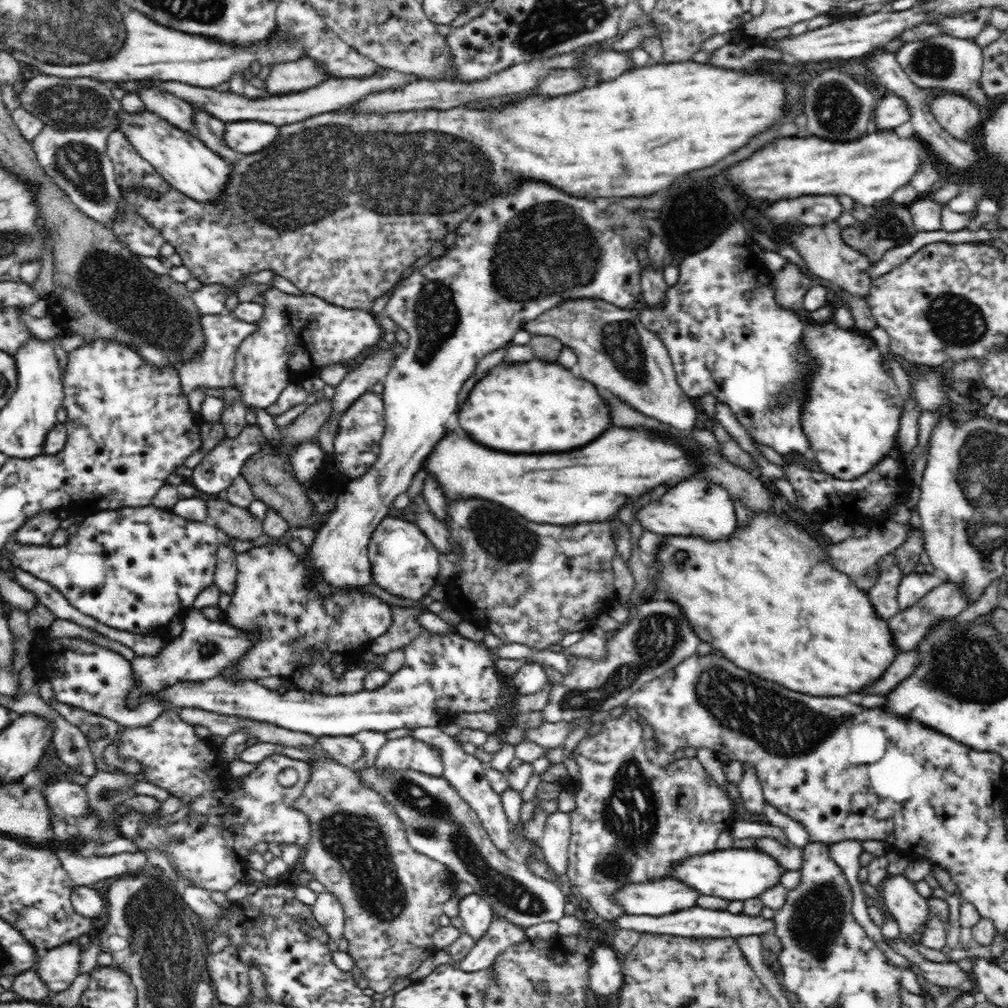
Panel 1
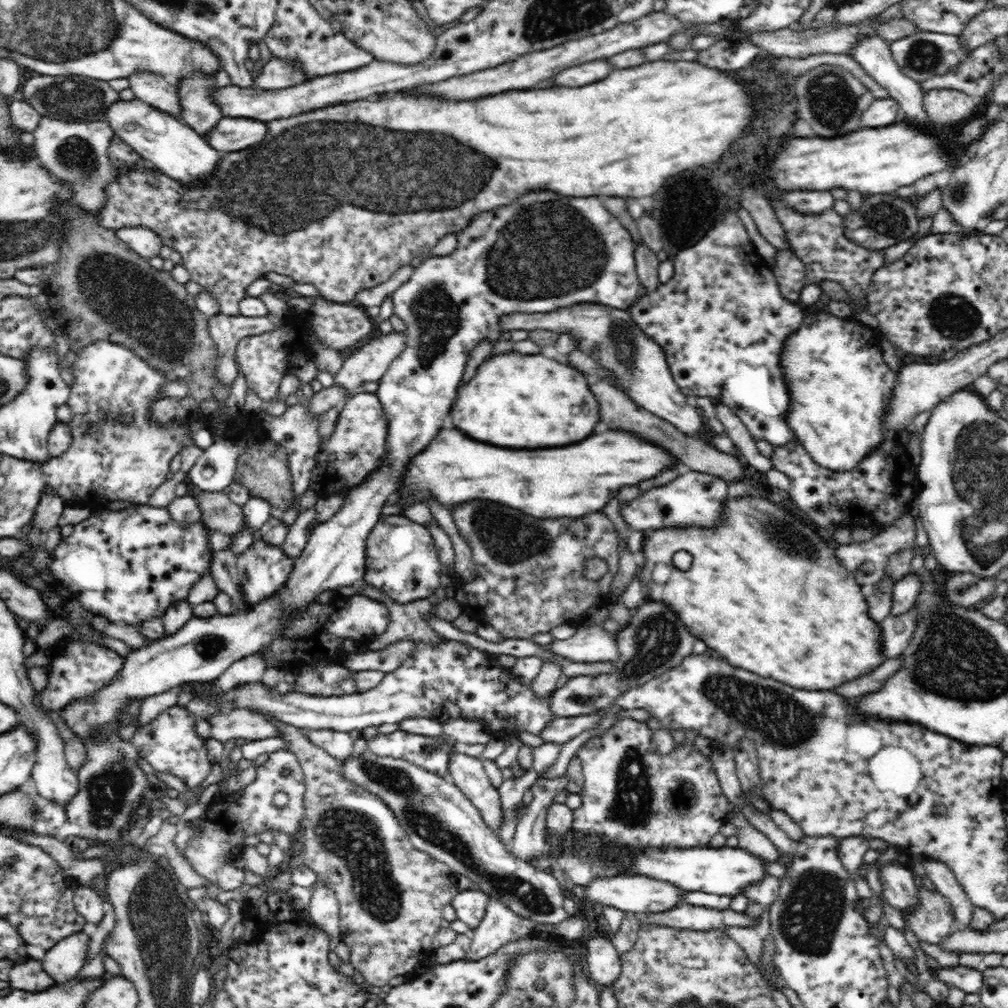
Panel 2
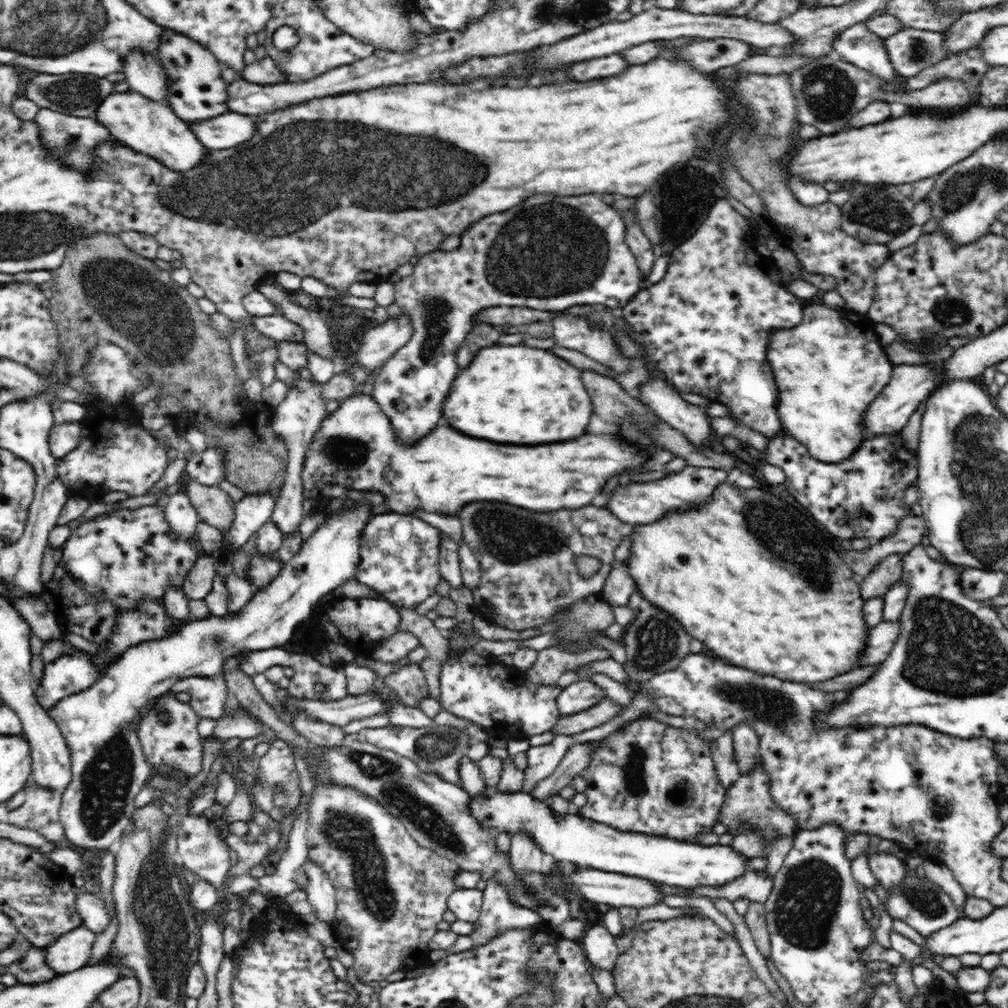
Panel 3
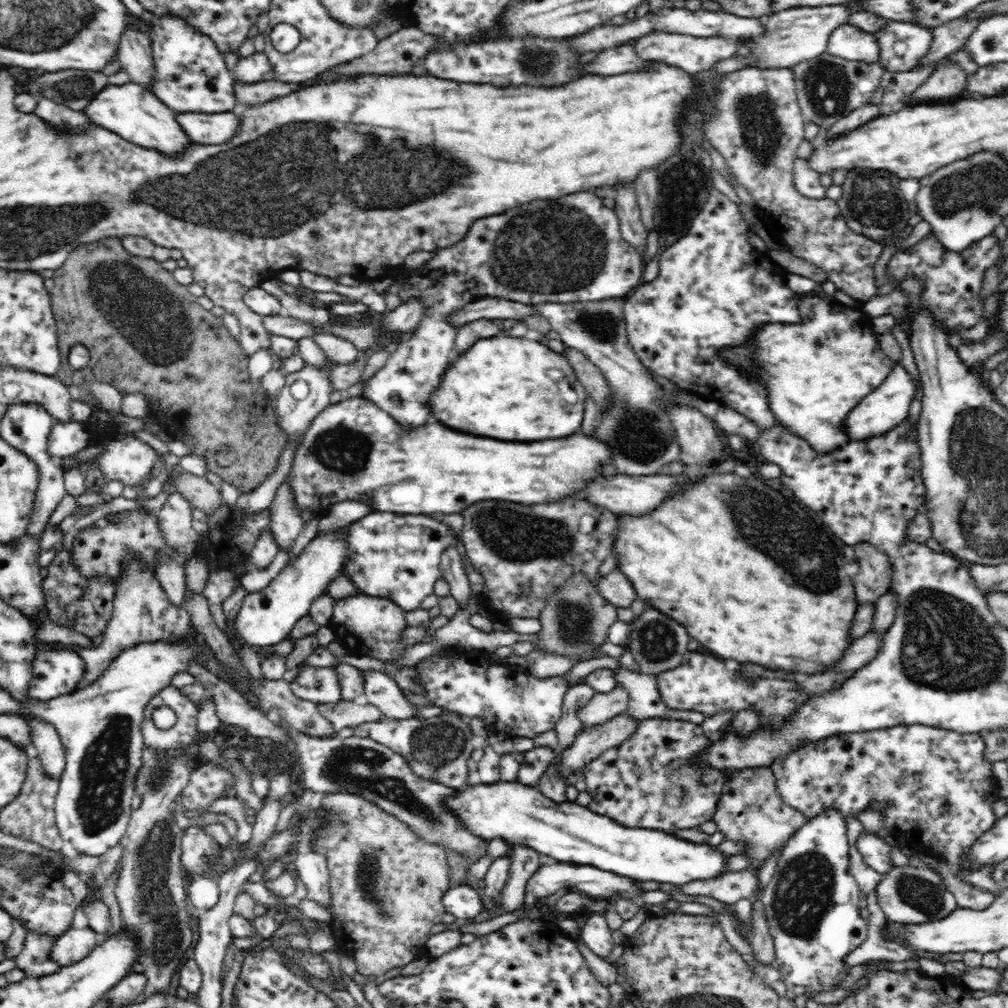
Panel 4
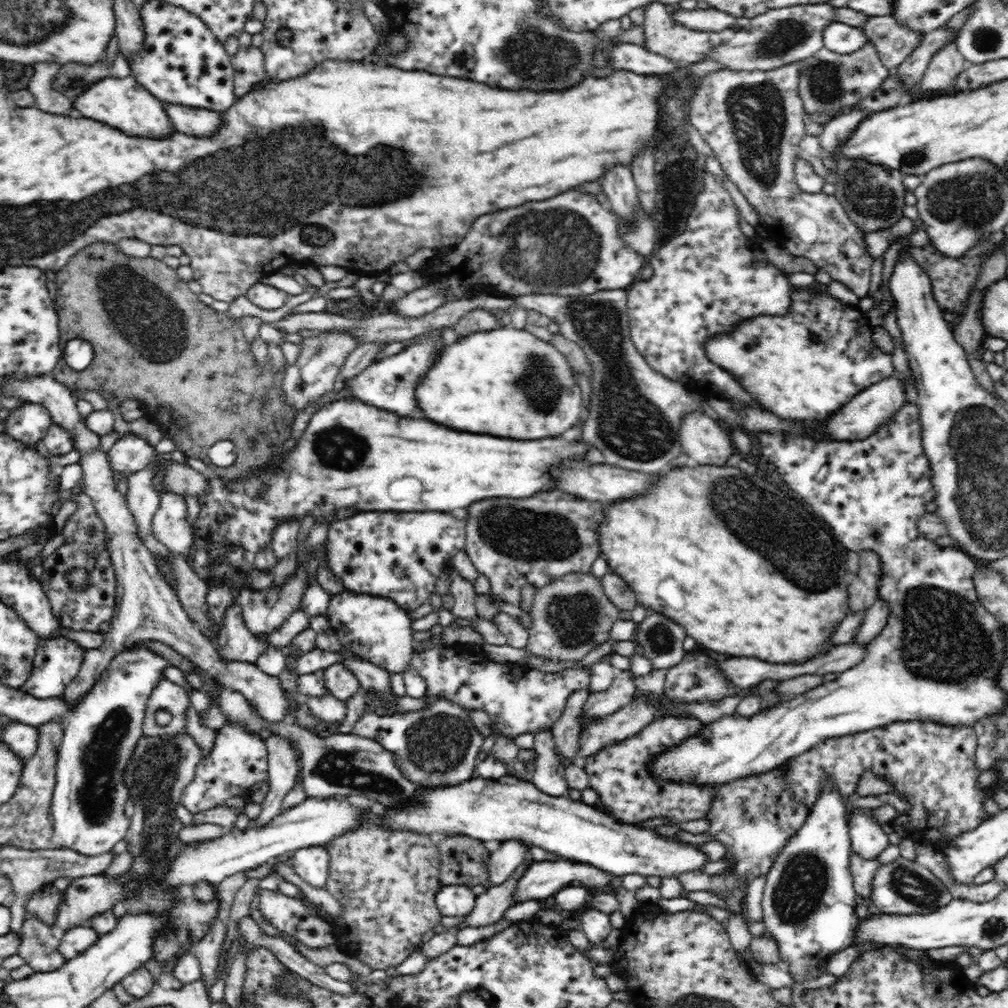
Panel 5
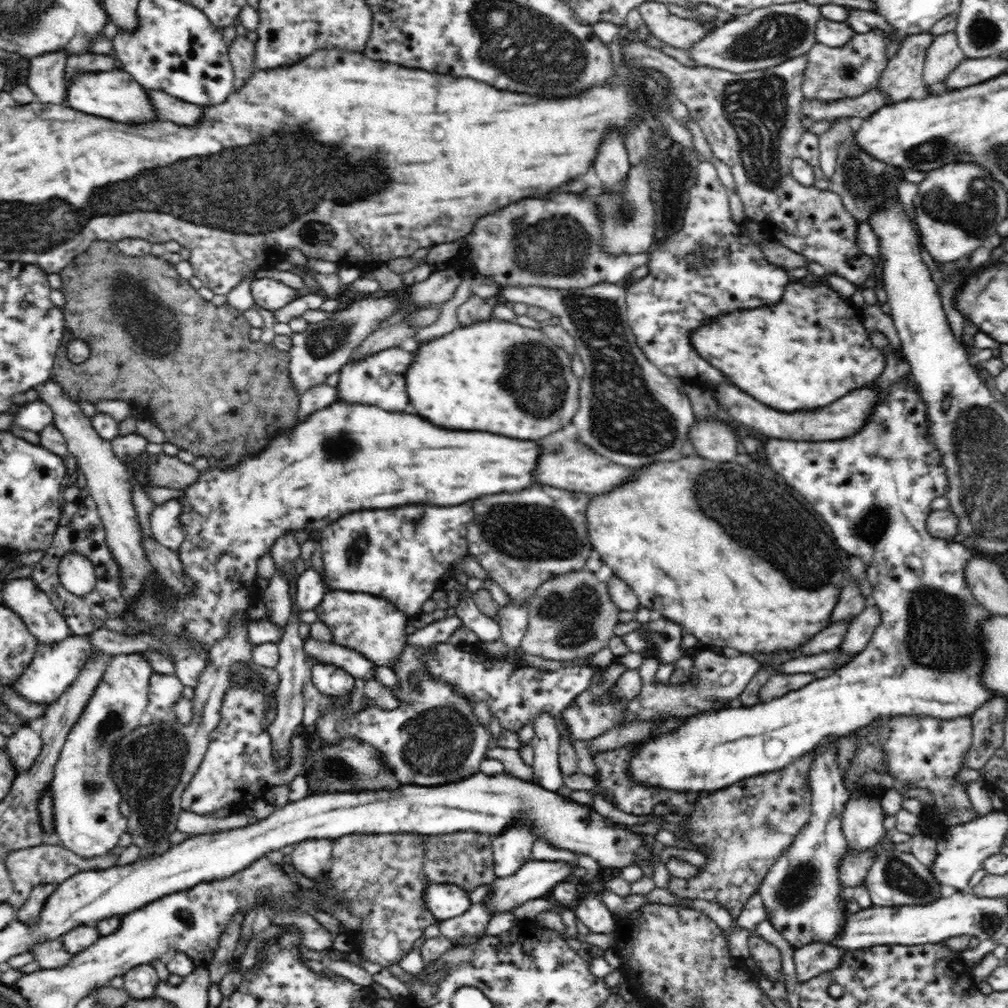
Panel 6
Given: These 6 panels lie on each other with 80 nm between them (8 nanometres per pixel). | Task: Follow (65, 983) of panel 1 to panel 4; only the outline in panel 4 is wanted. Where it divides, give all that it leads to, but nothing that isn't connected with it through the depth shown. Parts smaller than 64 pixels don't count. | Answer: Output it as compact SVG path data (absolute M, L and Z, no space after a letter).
M71 927L56 938L55 944L52 945L51 959L61 967L70 966L88 956L90 950L96 947L100 940L100 934L89 927L83 930Z

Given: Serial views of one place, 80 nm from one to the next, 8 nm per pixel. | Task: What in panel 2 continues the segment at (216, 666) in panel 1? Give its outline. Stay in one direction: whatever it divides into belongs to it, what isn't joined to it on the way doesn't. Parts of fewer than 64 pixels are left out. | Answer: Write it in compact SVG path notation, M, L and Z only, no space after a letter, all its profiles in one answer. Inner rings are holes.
M540 190L540 192L530 192L530 194L524 194L520 196L519 199L516 199L513 203L509 205L495 208L492 211L481 212L478 216L475 216L470 223L468 223L459 233L456 233L458 239L458 244L451 254L445 256L436 256L428 257L422 263L414 268L413 273L410 279L404 282L398 289L396 289L392 294L393 302L393 313L401 318L406 325L406 335L407 335L407 345L404 347L404 350L400 353L400 356L396 356L394 360L390 363L388 371L384 374L384 377L381 377L379 381L379 388L376 392L377 398L380 400L381 406L383 407L384 415L386 416L386 421L388 421L388 455L385 456L383 463L375 470L371 472L371 475L367 476L367 479L352 487L351 489L344 490L343 494L343 503L342 507L330 520L324 523L320 523L315 526L314 530L311 533L308 533L308 542L306 542L306 548L302 550L302 554L298 558L294 559L294 564L292 564L292 572L288 576L288 582L274 594L274 596L268 596L266 600L262 600L260 604L256 606L250 606L250 608L240 609L238 612L228 615L213 615L211 617L198 617L194 615L178 632L174 632L172 636L164 636L162 639L156 639L153 642L150 642L145 648L132 650L129 653L129 656L124 658L124 666L120 668L118 676L104 688L100 688L96 694L92 694L90 698L82 698L82 700L72 700L72 704L66 704L64 708L58 711L59 715L66 724L77 734L82 742L85 744L87 749L87 761L85 765L82 765L77 772L78 777L78 792L76 796L70 798L70 802L66 804L66 822L71 822L78 824L85 830L85 839L90 842L91 845L94 844L103 844L108 842L108 840L115 841L117 835L121 833L124 827L128 826L128 816L130 816L130 811L138 806L142 799L142 792L144 788L151 786L151 783L146 779L146 773L138 767L134 760L140 758L139 752L135 749L131 740L124 740L118 737L118 730L124 727L125 715L128 700L134 698L140 699L140 702L143 698L154 697L156 695L166 692L170 688L180 686L180 684L185 684L188 682L211 682L216 680L224 670L229 666L232 666L236 660L244 658L246 656L251 656L252 654L258 653L267 646L285 629L285 626L300 612L303 611L312 601L317 600L318 595L324 590L332 590L337 594L342 594L346 590L353 588L357 584L363 583L364 570L365 570L365 556L366 556L366 539L368 534L372 532L372 528L379 522L379 519L383 516L382 509L384 508L388 498L391 498L392 494L400 488L402 480L404 480L404 470L408 466L408 460L414 458L414 454L420 454L432 440L434 436L442 430L440 426L444 424L444 418L448 418L454 404L454 398L458 396L458 388L460 388L460 381L462 376L464 376L464 371L466 370L466 360L468 360L468 352L476 348L476 344L482 340L482 338L487 338L489 342L496 342L500 340L502 332L504 331L500 327L500 318L504 315L512 314L514 312L552 312L559 308L564 308L567 306L572 306L575 304L580 304L584 302L598 302L600 304L628 310L631 306L642 296L643 288L639 276L637 275L636 263L634 258L634 242L630 233L626 231L624 226L618 221L618 219L612 215L608 208L604 207L604 203L600 203L600 200L596 199L597 196L583 196L580 198L562 196L561 194L556 194L556 192L548 192L548 190ZM103 724L116 724L117 728L113 735L110 735L103 743L96 744L94 739L90 736L90 733L93 729Z

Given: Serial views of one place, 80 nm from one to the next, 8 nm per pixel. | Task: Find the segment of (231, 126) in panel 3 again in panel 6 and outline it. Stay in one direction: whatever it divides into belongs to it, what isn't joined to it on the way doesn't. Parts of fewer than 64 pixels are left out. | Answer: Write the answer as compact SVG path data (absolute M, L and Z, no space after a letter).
M146 88L146 93L148 93L148 99L152 101L154 109L158 110L158 114L178 126L180 124L196 126L204 116L201 106L185 103L160 90L147 90Z

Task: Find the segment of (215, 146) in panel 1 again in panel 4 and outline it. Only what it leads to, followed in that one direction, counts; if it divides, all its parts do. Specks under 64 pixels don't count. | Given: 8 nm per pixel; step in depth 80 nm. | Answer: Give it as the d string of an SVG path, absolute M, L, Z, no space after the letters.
M146 12L144 18L149 22L152 63L156 69L156 78L150 84L151 92L175 113L216 114L239 109L234 96L235 78L214 41L198 33L179 16L158 16Z

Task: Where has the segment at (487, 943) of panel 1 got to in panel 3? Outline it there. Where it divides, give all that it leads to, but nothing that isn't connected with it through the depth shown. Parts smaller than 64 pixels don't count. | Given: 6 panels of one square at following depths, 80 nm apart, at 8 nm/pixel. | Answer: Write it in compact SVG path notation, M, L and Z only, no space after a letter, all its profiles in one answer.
M496 879L486 882L476 930L470 935L473 946L482 946L507 931L530 929L542 922L538 911L514 906Z

